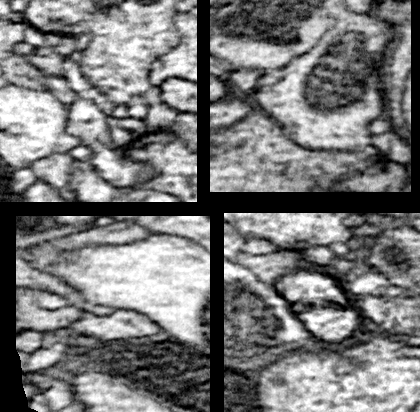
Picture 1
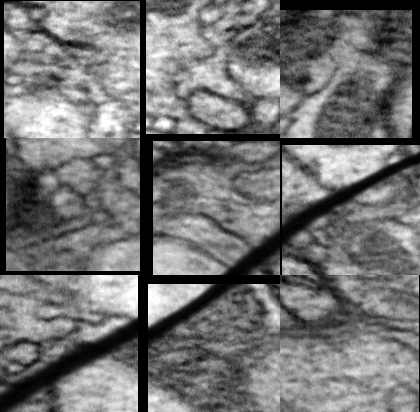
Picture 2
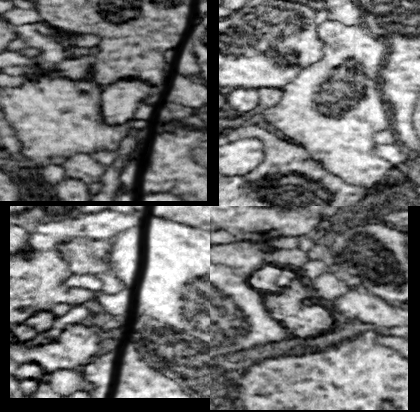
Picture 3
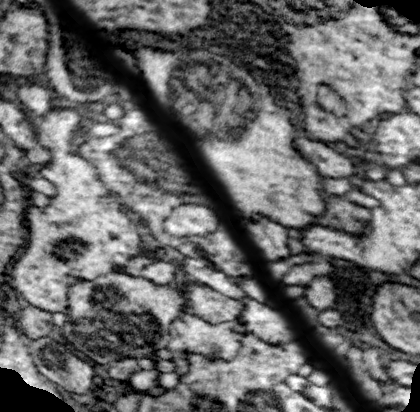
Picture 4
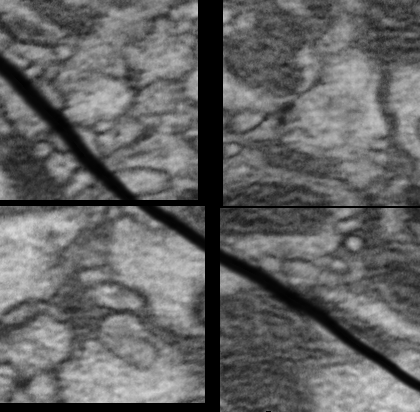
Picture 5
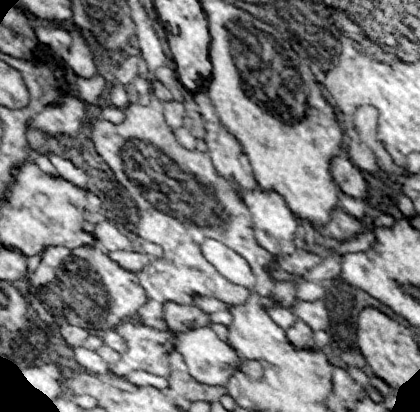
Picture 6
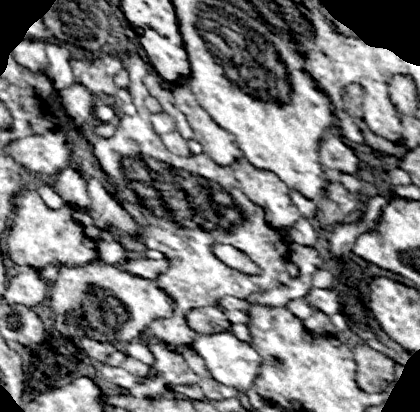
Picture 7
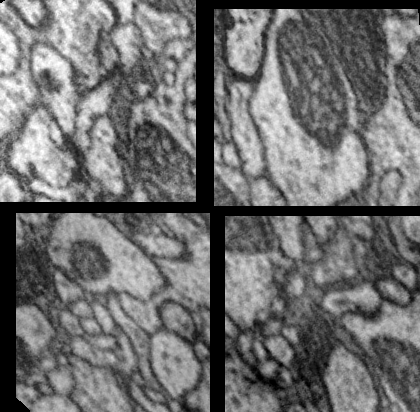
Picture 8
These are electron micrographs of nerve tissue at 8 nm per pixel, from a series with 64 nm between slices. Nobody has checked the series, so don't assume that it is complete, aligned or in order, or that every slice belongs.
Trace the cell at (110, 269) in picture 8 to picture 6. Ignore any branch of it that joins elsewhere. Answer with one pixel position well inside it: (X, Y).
(84, 285)

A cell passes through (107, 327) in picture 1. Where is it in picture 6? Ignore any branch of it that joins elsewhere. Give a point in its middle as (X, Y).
(348, 177)

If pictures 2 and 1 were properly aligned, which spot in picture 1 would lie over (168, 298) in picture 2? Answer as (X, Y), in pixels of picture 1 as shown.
(168, 287)

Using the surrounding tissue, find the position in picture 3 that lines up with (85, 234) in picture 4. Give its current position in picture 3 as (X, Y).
(326, 112)

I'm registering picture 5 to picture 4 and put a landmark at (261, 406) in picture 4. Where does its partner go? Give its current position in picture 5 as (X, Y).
(84, 19)

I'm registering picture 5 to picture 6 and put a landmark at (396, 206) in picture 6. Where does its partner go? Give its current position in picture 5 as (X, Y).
(66, 307)

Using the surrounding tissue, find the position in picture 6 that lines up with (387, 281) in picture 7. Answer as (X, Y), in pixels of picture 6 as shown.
(375, 305)

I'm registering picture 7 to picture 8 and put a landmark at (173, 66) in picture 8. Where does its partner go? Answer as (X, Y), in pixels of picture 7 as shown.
(129, 95)

